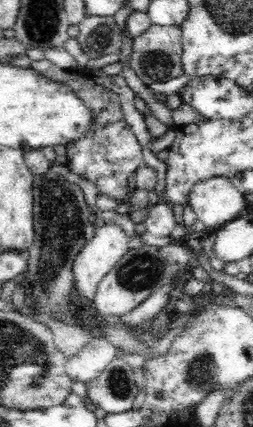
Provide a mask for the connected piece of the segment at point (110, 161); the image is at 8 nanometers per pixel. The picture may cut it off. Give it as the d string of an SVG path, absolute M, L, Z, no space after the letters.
M46 59L32 61L31 67L40 75L52 79L53 82L60 82L74 90L76 95L84 99L84 103L92 111L94 124L90 126L90 130L80 140L66 144L68 168L80 177L96 183L98 194L106 194L112 200L116 200L119 205L124 204L124 200L128 198L126 195L128 194L128 178L134 176L136 169L143 164L143 152L142 145L136 135L134 136L132 132L118 132L118 122L123 117L118 95L96 85L90 76L77 71L71 74L56 65L52 65Z

